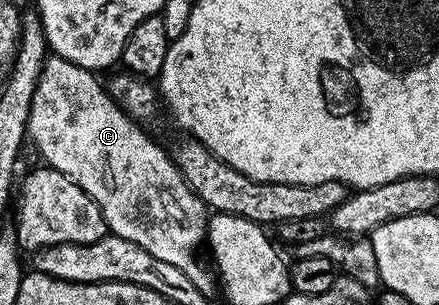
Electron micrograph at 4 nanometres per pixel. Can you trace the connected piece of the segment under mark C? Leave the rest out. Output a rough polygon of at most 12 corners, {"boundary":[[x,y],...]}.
{"boundary":[[49,56],[27,140],[111,236],[195,278],[209,210],[99,76]]}

